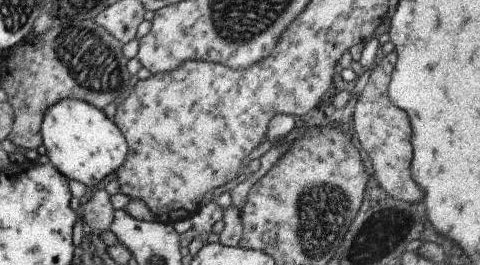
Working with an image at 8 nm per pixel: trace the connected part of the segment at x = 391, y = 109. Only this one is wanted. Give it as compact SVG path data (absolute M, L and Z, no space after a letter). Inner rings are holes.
M386 53L382 59L378 59L376 67L370 71L370 75L364 84L363 91L352 107L352 125L362 149L366 151L375 171L379 186L386 191L386 195L394 199L404 201L420 201L422 191L416 183L410 179L410 159L412 159L412 147L410 147L410 123L408 117L390 103L386 93L386 85L394 67L394 53Z

